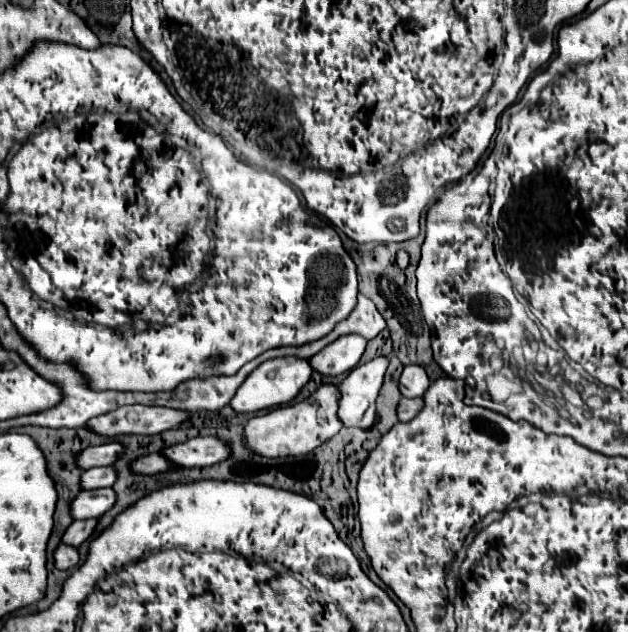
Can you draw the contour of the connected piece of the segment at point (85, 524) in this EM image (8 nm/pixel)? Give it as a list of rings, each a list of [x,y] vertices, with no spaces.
[[[83,519],[83,521],[73,521],[73,525],[65,531],[63,543],[79,547],[83,541],[87,541],[87,539],[93,535],[93,531],[95,531],[97,523],[99,523],[99,519]]]

